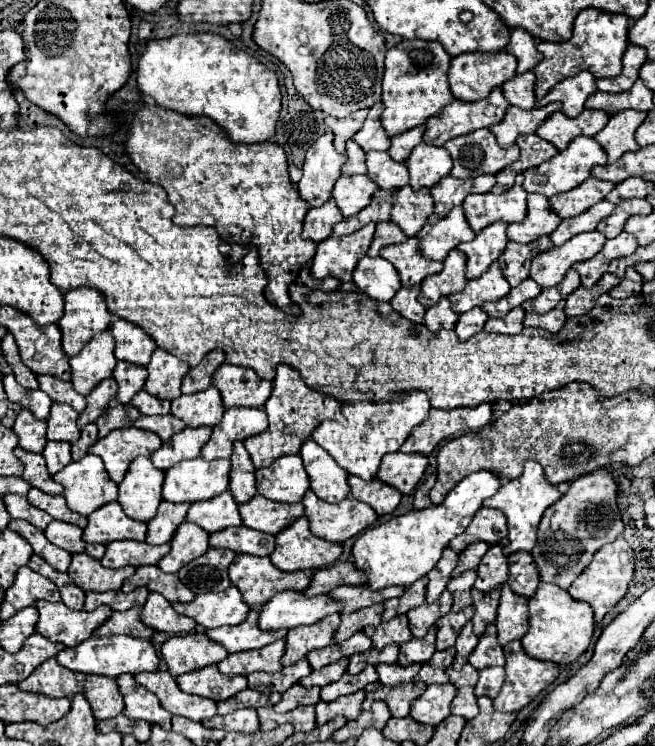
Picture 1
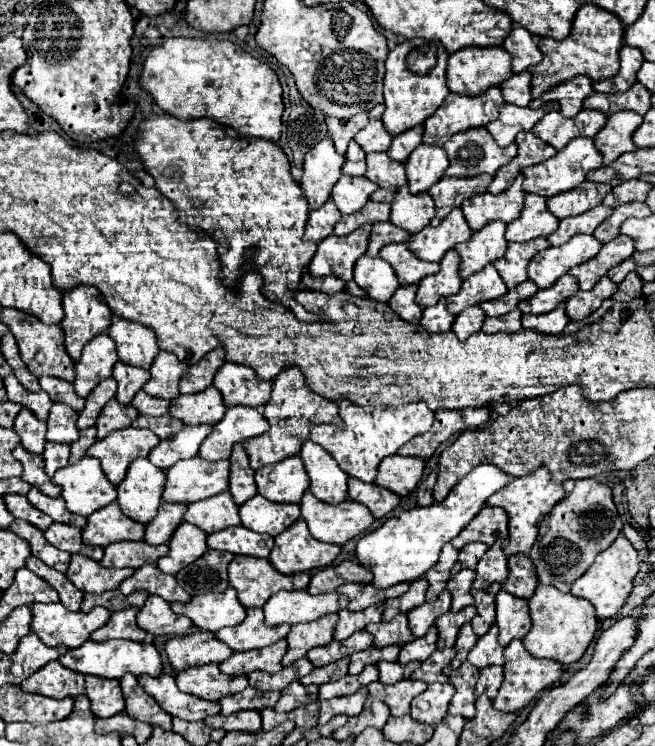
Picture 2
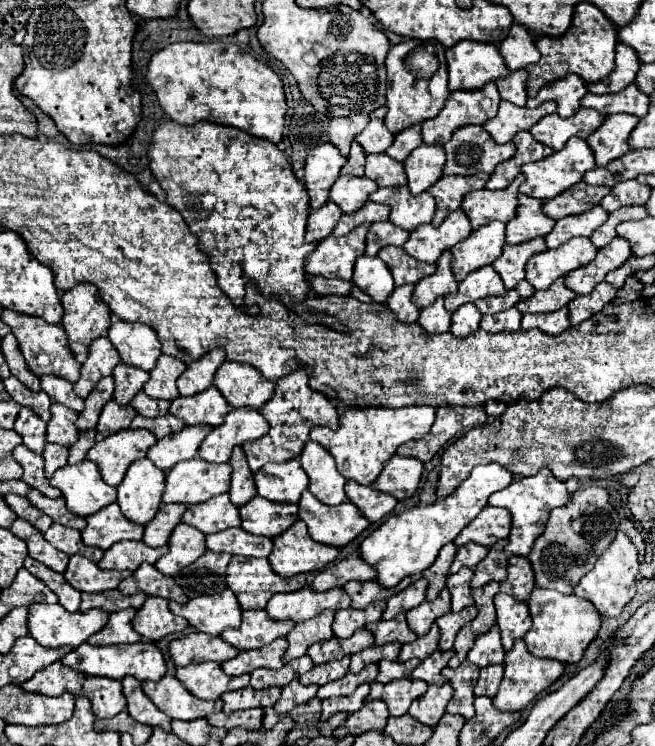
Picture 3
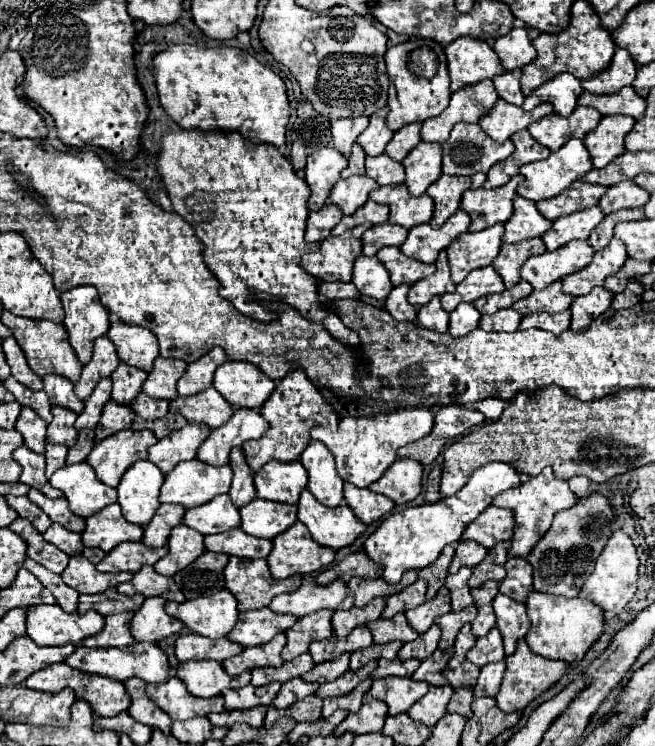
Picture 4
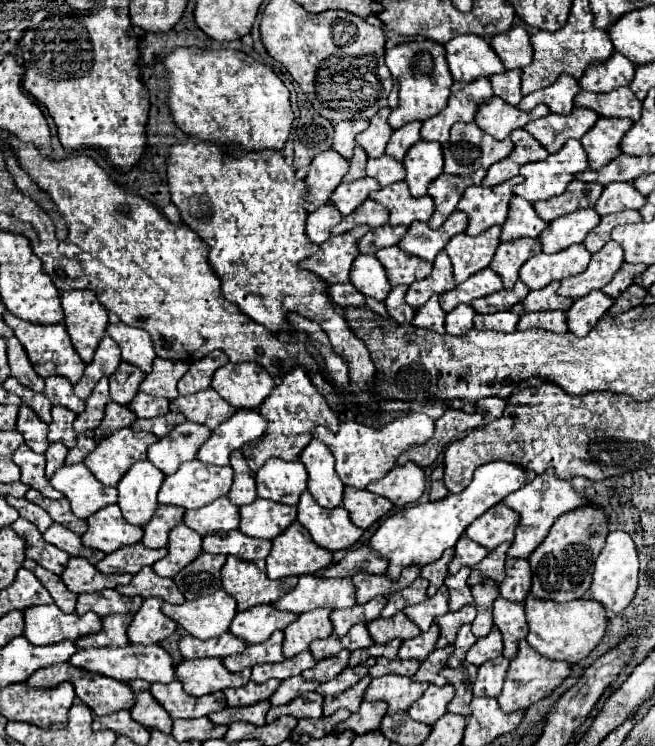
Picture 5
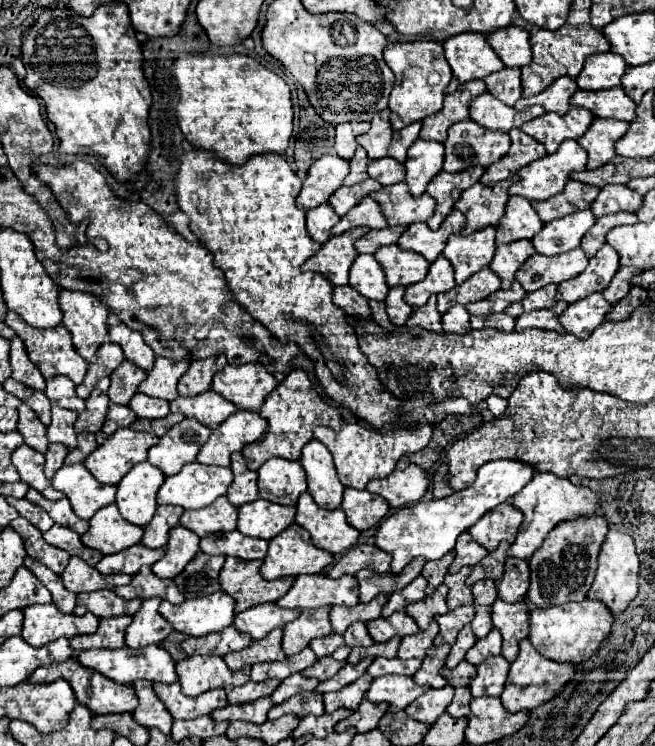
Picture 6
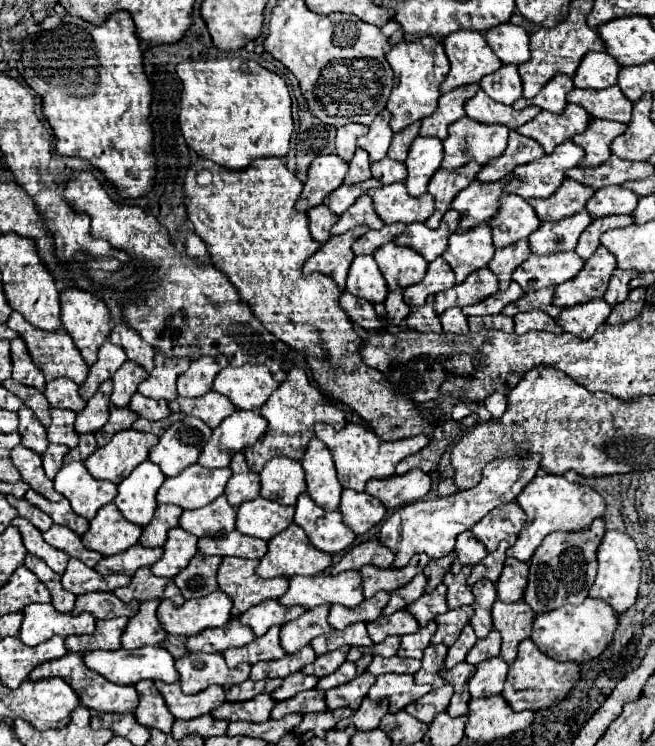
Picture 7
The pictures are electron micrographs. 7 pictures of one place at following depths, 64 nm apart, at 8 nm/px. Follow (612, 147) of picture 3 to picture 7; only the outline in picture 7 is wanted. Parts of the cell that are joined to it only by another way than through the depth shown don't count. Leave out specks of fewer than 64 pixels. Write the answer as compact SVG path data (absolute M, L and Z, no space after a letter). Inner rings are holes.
M592 120L588 128L574 136L572 142L584 148L584 158L580 166L600 166L606 158L610 158L610 144L616 136L626 130L626 124L616 124L612 120Z

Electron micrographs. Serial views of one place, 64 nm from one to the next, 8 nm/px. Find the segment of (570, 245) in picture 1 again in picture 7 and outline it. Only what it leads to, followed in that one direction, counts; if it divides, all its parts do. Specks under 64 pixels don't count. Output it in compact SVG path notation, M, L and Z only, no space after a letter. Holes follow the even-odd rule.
M558 252L548 256L530 254L512 274L512 280L520 284L524 292L538 290L544 286L558 286L574 278L584 260L576 252Z

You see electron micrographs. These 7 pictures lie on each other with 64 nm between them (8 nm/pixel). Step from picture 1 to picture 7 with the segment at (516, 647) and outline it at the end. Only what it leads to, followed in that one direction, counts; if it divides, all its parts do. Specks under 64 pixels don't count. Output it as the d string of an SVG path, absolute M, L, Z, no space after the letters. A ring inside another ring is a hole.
M524 640L518 646L518 658L508 670L502 696L512 710L542 710L564 700L580 680L580 666L574 662L556 662L548 658L532 640Z

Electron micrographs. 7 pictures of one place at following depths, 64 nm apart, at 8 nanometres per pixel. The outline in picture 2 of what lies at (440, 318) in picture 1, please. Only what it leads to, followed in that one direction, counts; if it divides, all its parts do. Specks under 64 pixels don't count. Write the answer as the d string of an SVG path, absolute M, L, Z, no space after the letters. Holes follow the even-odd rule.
M440 298L436 306L424 308L424 314L422 314L422 320L420 320L420 324L428 332L446 332L446 330L452 328L452 322L454 322L454 316L446 310L444 298Z

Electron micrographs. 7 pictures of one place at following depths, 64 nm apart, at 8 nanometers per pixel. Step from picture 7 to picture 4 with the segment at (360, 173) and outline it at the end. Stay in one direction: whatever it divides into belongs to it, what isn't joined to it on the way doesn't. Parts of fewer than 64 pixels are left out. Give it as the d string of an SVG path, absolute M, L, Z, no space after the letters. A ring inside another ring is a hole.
M354 144L352 156L348 158L348 168L342 172L342 178L350 178L350 176L356 176L356 174L364 174L364 158L366 158L366 154L362 152L362 146Z

